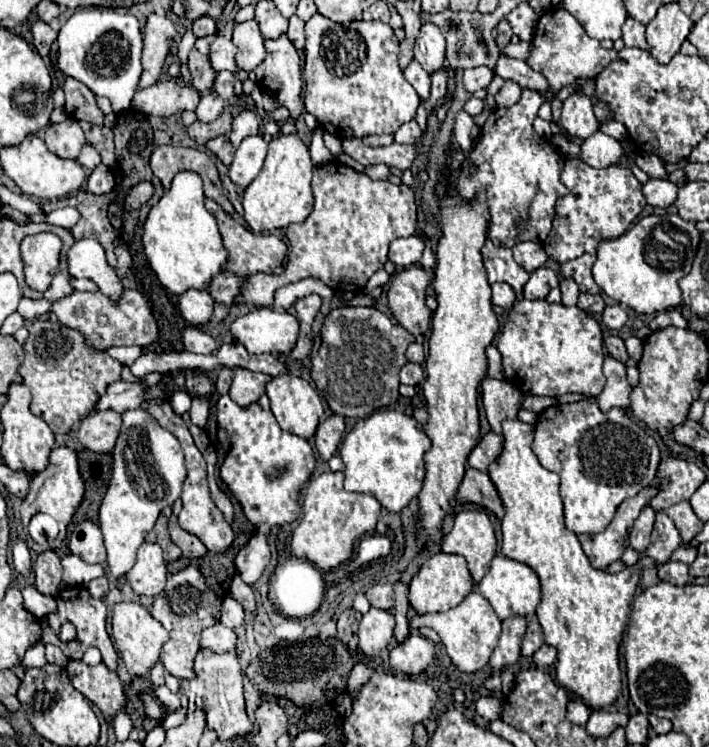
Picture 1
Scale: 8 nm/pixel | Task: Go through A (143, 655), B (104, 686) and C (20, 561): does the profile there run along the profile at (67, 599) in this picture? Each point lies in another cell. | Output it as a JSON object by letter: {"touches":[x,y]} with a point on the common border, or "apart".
{"A":{"touches":[114,646]},"B":{"touches":[108,667]},"C":"apart"}

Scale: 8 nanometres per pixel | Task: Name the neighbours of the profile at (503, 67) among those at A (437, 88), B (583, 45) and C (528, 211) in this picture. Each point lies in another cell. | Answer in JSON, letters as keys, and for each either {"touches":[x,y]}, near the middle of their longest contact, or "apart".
{"A":"apart","B":{"touches":[539,72]},"C":{"touches":[530,89]}}

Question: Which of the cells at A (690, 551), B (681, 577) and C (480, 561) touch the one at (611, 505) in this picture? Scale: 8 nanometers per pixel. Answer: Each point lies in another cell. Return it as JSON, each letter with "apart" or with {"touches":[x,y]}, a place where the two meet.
{"A":"apart","B":"apart","C":"apart"}

